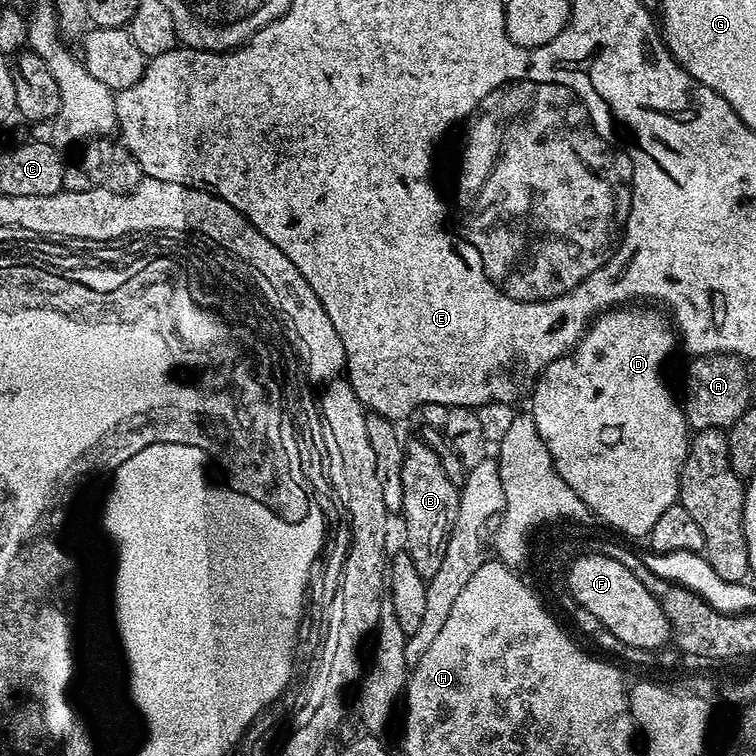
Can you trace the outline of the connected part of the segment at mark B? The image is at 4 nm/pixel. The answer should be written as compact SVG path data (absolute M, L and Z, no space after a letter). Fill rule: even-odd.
M420 440L407 441L404 461L402 462L402 518L404 518L404 536L408 539L406 545L414 562L414 570L424 577L438 574L442 566L442 558L445 557L447 540L450 538L451 527L454 520L458 518L458 508L460 502L460 491L458 484L448 477L448 472L444 469L444 464L440 461L440 456L428 444L423 444Z

